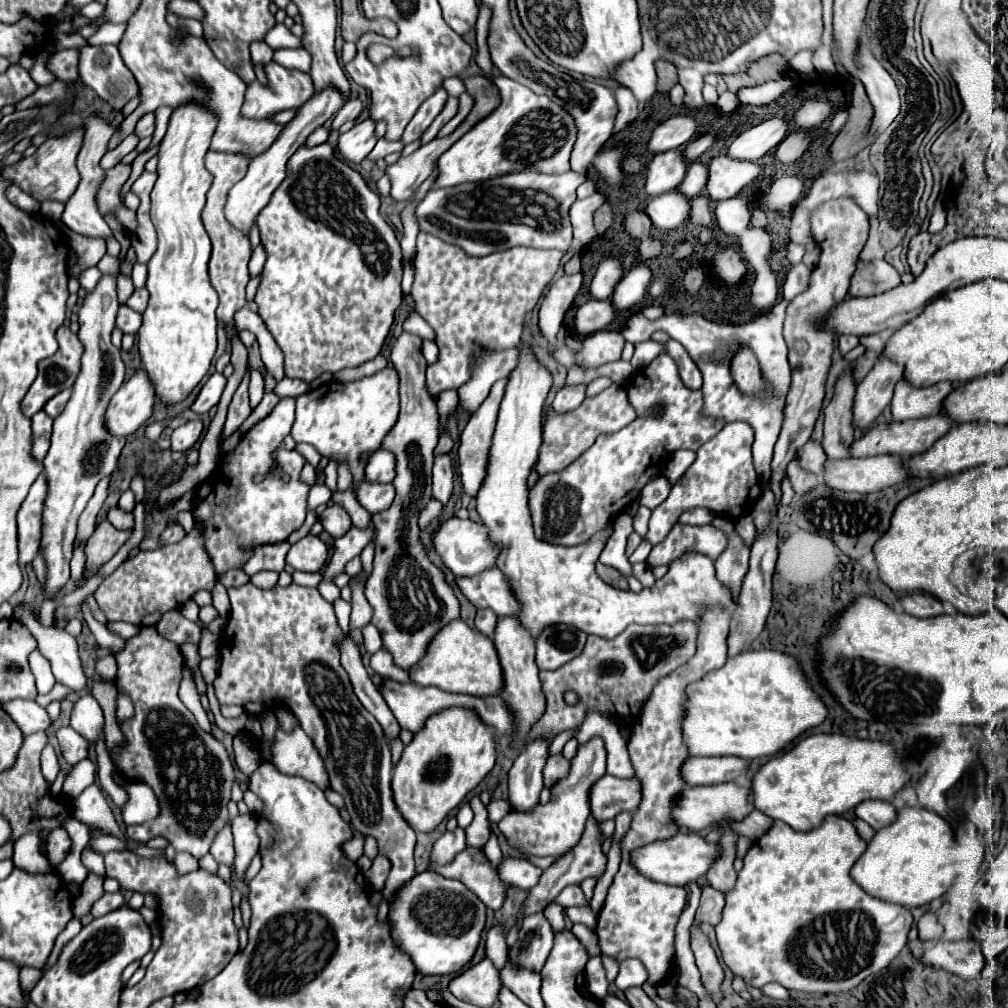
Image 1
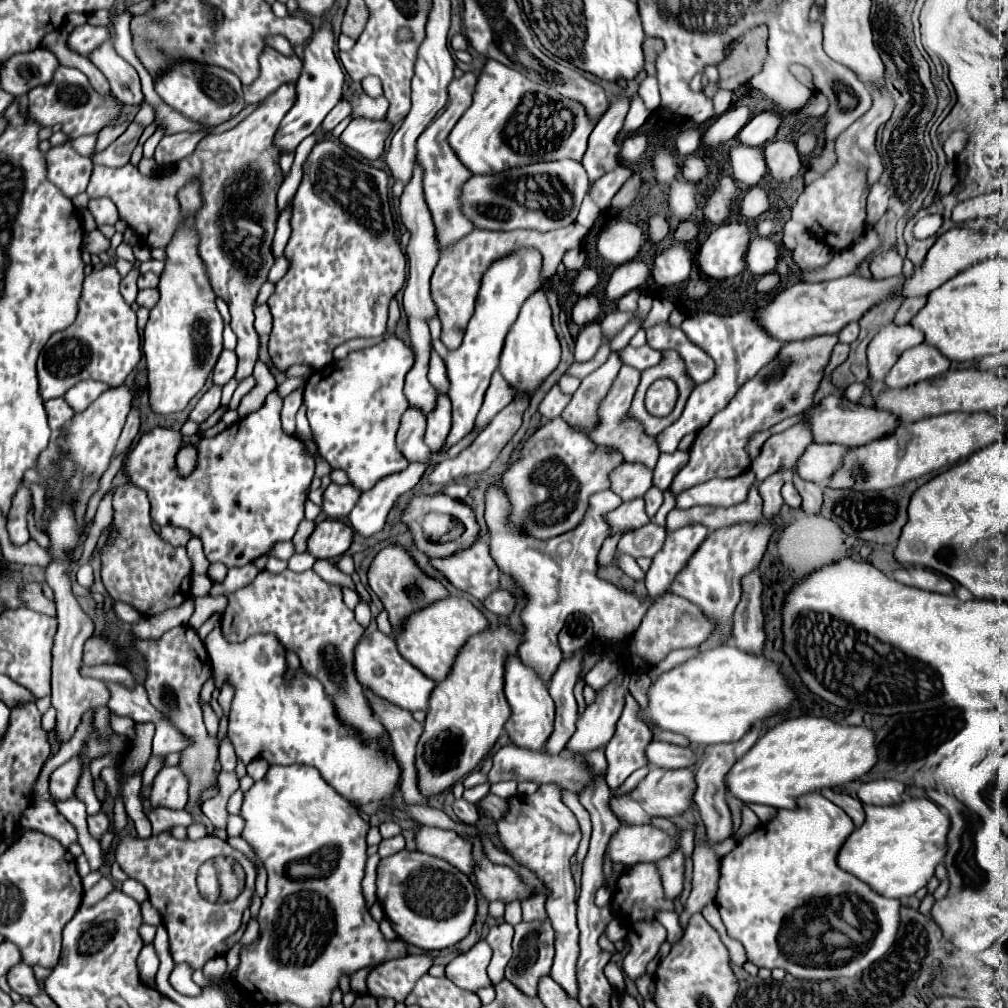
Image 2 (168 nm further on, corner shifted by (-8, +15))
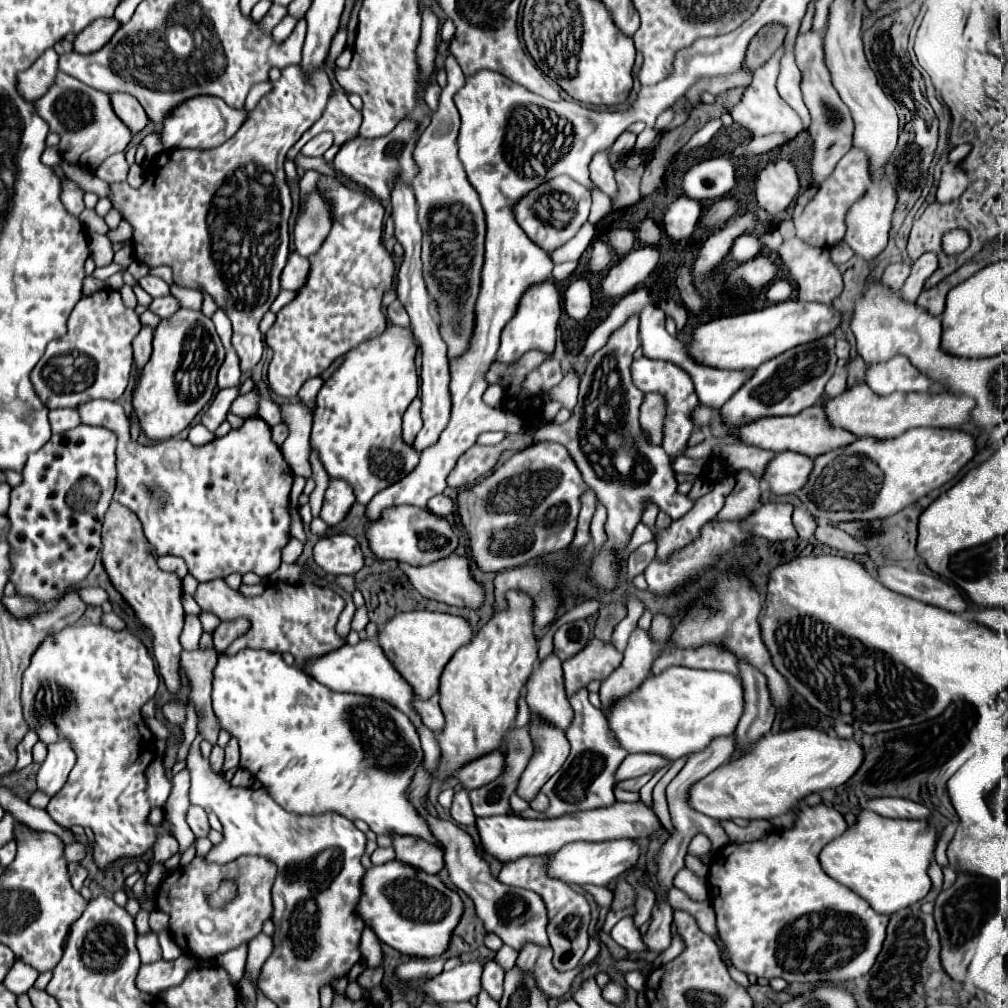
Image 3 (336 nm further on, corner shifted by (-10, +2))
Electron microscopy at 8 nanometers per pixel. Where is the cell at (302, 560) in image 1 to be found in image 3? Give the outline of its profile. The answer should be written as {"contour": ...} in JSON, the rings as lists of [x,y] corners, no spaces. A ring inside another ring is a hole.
{"contour":[[[351,535],[321,537],[313,555],[315,563],[331,575],[355,575],[363,567],[363,551]]]}

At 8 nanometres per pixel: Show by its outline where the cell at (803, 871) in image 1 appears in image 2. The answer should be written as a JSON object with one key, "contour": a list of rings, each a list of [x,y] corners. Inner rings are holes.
{"contour":[[[811,792],[799,798],[797,810],[779,810],[773,820],[743,838],[739,846],[721,860],[715,904],[729,936],[745,946],[749,962],[757,968],[783,968],[801,980],[851,978],[869,968],[893,946],[901,924],[901,900],[877,894],[869,884],[837,864],[837,854],[853,830],[853,820],[839,806],[823,794]]]}

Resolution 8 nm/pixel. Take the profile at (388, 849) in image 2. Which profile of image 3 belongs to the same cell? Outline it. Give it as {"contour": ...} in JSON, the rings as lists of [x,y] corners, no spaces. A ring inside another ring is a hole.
{"contour":[[[377,847],[377,849],[375,849],[375,853],[371,855],[371,861],[373,861],[373,865],[383,865],[383,863],[387,863],[387,861],[393,861],[393,859],[395,859],[393,847],[385,847],[385,849]]]}

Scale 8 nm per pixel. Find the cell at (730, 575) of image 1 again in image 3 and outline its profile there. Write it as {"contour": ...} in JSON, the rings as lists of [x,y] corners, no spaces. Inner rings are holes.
{"contour":[[[745,661],[739,663],[741,669],[741,679],[743,679],[743,701],[745,701],[745,711],[741,715],[741,721],[737,725],[737,745],[735,749],[743,749],[745,745],[757,741],[763,737],[775,719],[775,709],[769,701],[769,689],[765,687],[765,677]]]}

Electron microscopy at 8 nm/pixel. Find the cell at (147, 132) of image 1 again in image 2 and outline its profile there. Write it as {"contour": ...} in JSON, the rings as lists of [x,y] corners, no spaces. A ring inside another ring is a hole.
{"contour":[[[131,122],[129,128],[109,148],[105,148],[103,152],[97,152],[93,156],[93,162],[95,164],[107,164],[111,168],[125,166],[129,162],[129,158],[131,158],[133,148],[137,146],[141,134],[143,134],[143,126],[137,124],[137,122]]]}

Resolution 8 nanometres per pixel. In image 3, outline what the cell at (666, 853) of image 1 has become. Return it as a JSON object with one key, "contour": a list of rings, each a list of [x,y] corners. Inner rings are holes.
{"contour":[[[631,839],[603,841],[603,843],[567,843],[545,861],[545,871],[551,879],[565,881],[569,885],[599,885],[605,887],[617,875],[627,873],[639,863],[639,845]]]}

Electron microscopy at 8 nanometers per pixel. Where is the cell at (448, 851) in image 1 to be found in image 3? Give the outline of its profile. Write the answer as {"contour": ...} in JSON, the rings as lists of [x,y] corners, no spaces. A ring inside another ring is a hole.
{"contour":[[[461,789],[461,791],[455,793],[451,815],[461,825],[475,825],[475,813],[471,809],[471,801],[469,801],[469,795],[467,795],[465,789]]]}

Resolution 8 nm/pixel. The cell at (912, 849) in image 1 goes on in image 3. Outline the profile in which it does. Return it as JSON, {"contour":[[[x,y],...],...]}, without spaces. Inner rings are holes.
{"contour":[[[869,809],[861,811],[857,823],[849,827],[843,835],[831,839],[819,853],[823,871],[861,895],[875,911],[883,915],[893,915],[919,899],[923,899],[931,889],[931,879],[927,875],[931,855],[935,849],[937,833],[923,821],[903,821],[885,819]]]}

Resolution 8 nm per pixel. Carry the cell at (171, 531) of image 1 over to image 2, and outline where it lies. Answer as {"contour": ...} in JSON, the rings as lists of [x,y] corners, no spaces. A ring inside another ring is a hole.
{"contour":[[[171,524],[163,526],[159,534],[163,536],[163,540],[167,540],[167,542],[171,542],[175,546],[185,546],[189,542],[189,538],[191,538],[191,532],[187,532],[185,528],[179,528],[179,526],[171,526]]]}

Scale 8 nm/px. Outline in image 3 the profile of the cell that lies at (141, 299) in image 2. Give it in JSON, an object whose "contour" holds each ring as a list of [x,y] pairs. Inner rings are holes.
{"contour":[[[173,295],[157,297],[157,299],[153,299],[153,303],[149,305],[149,309],[151,309],[153,313],[157,313],[161,319],[171,317],[179,307],[181,307],[181,305],[179,305],[179,301],[177,301]]]}

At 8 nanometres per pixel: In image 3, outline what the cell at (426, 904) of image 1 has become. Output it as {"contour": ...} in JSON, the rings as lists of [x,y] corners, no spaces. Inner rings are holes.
{"contour":[[[389,861],[385,865],[373,865],[365,871],[361,881],[361,899],[357,903],[357,915],[365,921],[367,927],[373,929],[377,939],[399,953],[413,957],[435,957],[441,955],[451,939],[455,925],[461,919],[463,903],[455,891],[445,887],[437,875],[427,875],[425,871],[413,869],[401,861]]]}

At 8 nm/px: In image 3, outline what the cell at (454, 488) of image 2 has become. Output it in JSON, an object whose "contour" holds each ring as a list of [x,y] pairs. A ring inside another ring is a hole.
{"contour":[[[435,495],[435,497],[429,499],[427,507],[429,507],[429,511],[433,511],[437,515],[447,517],[447,515],[451,515],[455,511],[455,501],[449,499],[449,497],[445,497],[445,495]]]}

